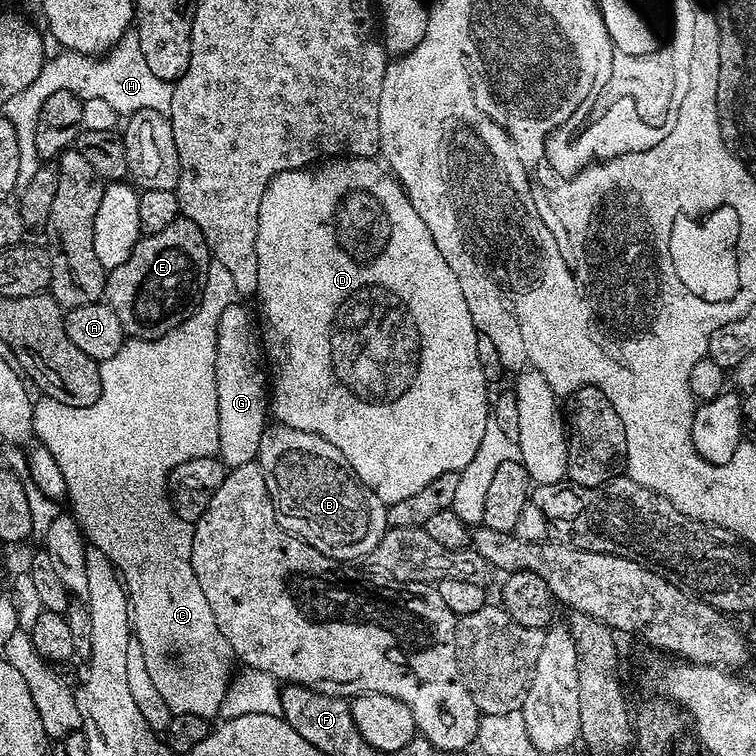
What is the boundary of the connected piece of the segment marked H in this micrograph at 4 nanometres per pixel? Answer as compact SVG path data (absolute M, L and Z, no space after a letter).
M128 31L113 48L109 48L103 58L84 56L80 52L67 50L59 53L61 56L45 59L42 70L26 90L14 94L2 106L2 114L14 126L18 134L20 161L18 162L17 189L22 189L34 178L40 169L42 159L35 149L35 130L37 129L38 114L42 104L50 94L58 90L72 91L76 97L85 101L90 98L102 98L102 102L110 102L117 114L131 114L138 110L154 110L167 113L172 101L173 85L162 78L154 78L150 66L146 66L146 58L142 58L142 46L138 42L138 34Z

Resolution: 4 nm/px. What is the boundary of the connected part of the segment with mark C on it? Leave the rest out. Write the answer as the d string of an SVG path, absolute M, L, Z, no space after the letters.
M209 263L200 298L178 327L156 340L125 339L114 358L99 361L102 394L98 402L88 408L75 408L41 395L32 406L35 439L50 450L58 470L62 470L68 487L66 500L72 503L71 515L80 525L85 541L110 558L124 581L134 640L138 648L140 644L149 682L164 699L169 713L198 714L205 718L220 716L222 698L234 675L234 657L230 642L226 642L222 630L218 630L218 622L214 622L210 602L206 602L206 594L202 594L202 586L198 586L192 569L193 525L180 519L168 487L170 474L182 462L219 453L216 335L222 310L237 300L230 270Z

